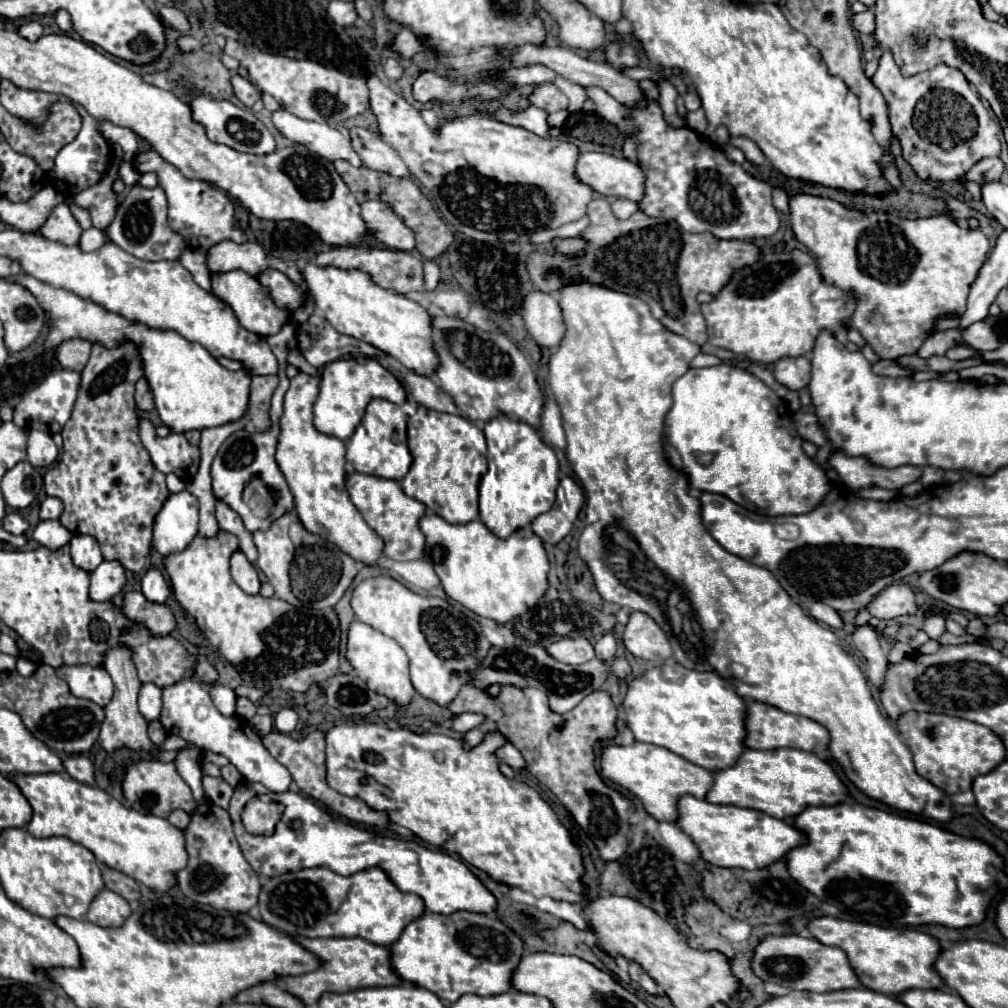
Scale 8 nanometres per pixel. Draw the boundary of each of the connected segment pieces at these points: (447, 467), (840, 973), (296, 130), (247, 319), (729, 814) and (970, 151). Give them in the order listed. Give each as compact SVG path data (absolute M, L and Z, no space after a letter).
M420 406L418 412L408 418L408 448L414 462L400 482L402 490L450 524L476 520L478 482L488 468L484 432L460 414L446 414Z
M796 934L764 936L754 948L750 968L760 980L774 982L792 990L834 992L834 990L844 990L844 988L860 988L860 982L854 970L850 968L846 954L840 948L824 946L814 938L802 938Z
M278 110L272 114L274 126L292 142L304 144L310 152L328 158L328 160L346 160L352 166L364 166L356 150L352 150L352 142L340 130L328 126L326 122L312 122L296 118L286 110Z
M240 270L212 274L210 278L212 278L212 292L234 310L238 322L246 330L250 330L254 334L260 334L260 336L270 336L270 334L276 334L282 324L288 322L288 312L274 306L268 292L258 284L256 278L252 278L252 276L248 276L248 274L240 272Z
M694 796L678 798L678 818L676 826L692 838L700 856L722 868L744 868L756 870L780 860L788 850L800 846L804 836L790 824L778 818L772 818L758 810L738 808L738 806L716 806Z
M884 50L872 82L886 98L892 132L902 144L904 158L920 178L956 180L978 160L1000 156L1000 126L988 116L978 92L968 84L960 70L936 66L906 78L900 74L892 52Z

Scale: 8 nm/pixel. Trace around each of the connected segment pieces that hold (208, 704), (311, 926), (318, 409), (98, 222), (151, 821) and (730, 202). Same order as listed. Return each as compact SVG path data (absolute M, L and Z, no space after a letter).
M184 678L184 686L164 688L162 700L164 706L162 706L160 724L164 726L166 734L182 736L200 750L210 750L226 756L246 780L260 782L272 792L284 792L290 788L292 782L290 772L268 754L268 750L262 744L262 738L252 730L252 726L244 720L240 722L238 718L224 718L212 704L208 690L204 690L200 682L196 682L194 678Z
M304 868L270 878L262 886L258 908L268 926L290 936L360 936L372 944L390 946L400 938L404 926L424 912L424 902L416 894L400 892L380 868L352 876L340 876L328 868Z
M342 358L326 364L320 380L320 392L314 402L316 430L338 440L348 440L360 424L368 402L374 398L384 398L394 404L402 404L406 400L404 386L386 368L382 368L376 358Z
M114 158L112 164L108 166L104 180L100 180L96 186L90 186L82 190L82 194L74 196L74 202L82 208L86 208L92 216L92 224L96 228L106 230L116 216L118 208L118 194L112 190L114 180L118 178L118 168L122 166L122 158Z
M60 772L6 774L6 778L14 782L30 802L32 818L26 824L26 830L36 838L70 838L72 842L88 848L98 862L160 892L174 886L174 874L186 866L188 856L184 850L184 834L164 818L124 808L104 790L77 782L66 774L62 776Z
M642 80L640 86L652 98L652 104L646 106L644 110L626 108L626 106L618 104L612 96L608 96L605 90L598 88L598 86L586 88L588 98L596 104L596 114L600 114L608 122L616 124L622 134L632 134L638 140L638 166L646 174L646 194L644 194L642 202L638 204L640 210L648 216L674 220L686 232L710 232L714 238L720 238L720 240L764 240L764 238L770 238L780 226L778 212L772 206L772 188L766 182L756 180L754 176L744 172L744 168L740 164L726 160L726 156L718 148L712 148L708 140L704 142L704 138L700 134L696 134L694 130L690 130L690 128L672 130L664 122L660 104L656 102L658 100L656 82Z

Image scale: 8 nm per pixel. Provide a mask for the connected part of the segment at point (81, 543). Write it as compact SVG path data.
M82 534L70 540L70 554L72 554L74 564L82 568L84 572L92 572L104 560L100 554L98 542L92 536L82 536Z

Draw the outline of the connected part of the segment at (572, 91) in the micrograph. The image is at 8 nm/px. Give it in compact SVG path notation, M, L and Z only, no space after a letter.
M560 76L554 78L554 84L568 96L568 100L570 100L568 112L578 112L578 110L582 110L582 104L586 102L586 92L584 92L582 86L572 84L572 82L568 82L566 78L560 78Z

